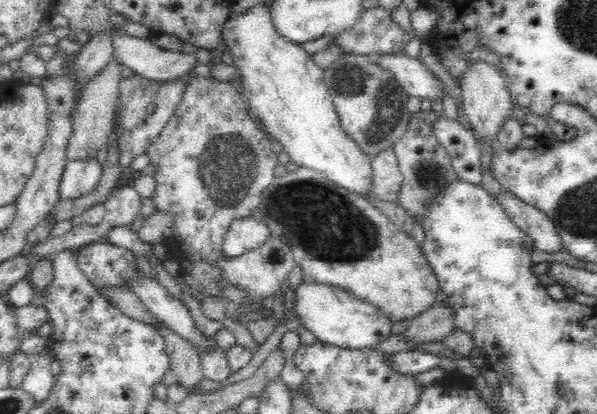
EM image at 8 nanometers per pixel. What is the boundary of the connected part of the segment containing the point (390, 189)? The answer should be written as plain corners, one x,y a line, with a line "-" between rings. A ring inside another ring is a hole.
393,148
379,151
372,158
372,193
381,201
395,201
403,176

